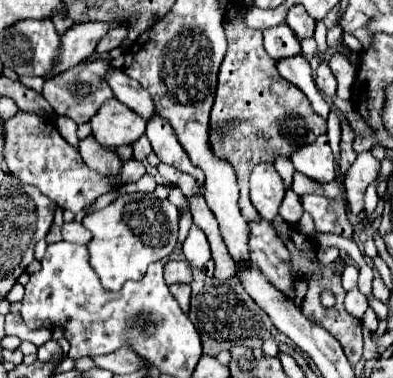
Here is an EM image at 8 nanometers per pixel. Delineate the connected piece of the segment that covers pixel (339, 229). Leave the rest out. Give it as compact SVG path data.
M344 192L338 198L302 196L302 206L306 212L312 214L318 232L332 232L332 234L340 234L348 240L354 240L354 226L348 220Z

